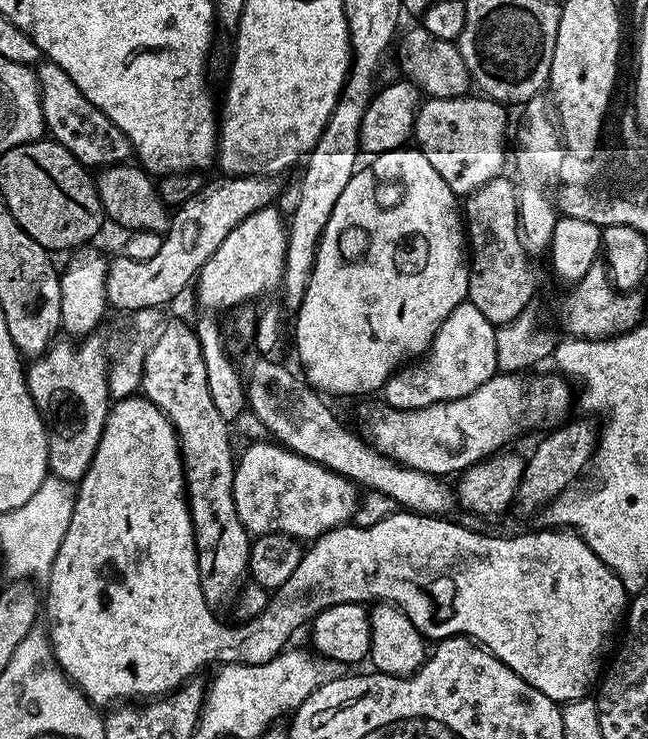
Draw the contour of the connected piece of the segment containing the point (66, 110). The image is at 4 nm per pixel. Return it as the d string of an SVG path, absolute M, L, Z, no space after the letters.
M50 59L35 65L36 80L40 83L40 101L46 132L58 141L78 162L89 170L103 170L112 164L122 164L133 159L132 143L94 102L90 102L74 84L74 78Z

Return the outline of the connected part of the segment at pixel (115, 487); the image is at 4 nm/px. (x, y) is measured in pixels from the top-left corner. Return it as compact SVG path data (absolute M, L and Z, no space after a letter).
M135 394L124 399L117 399L109 407L108 417L102 430L102 438L98 442L98 450L86 470L86 474L78 481L76 501L74 502L74 514L70 518L70 526L66 530L66 538L62 538L62 546L52 563L52 569L48 572L48 600L46 596L46 612L53 616L52 628L50 627L50 639L52 649L56 655L56 661L61 670L68 675L76 687L84 691L84 695L97 706L112 706L117 703L119 696L124 698L159 698L170 692L176 691L185 680L191 680L207 664L265 664L279 656L289 647L288 639L307 625L322 610L339 604L364 604L371 602L383 602L394 604L401 608L414 622L414 626L429 641L439 642L447 640L450 636L467 636L475 640L477 644L488 649L496 655L510 670L514 670L530 686L542 690L550 699L557 702L569 702L583 700L589 695L591 688L601 679L602 669L606 664L604 651L608 648L608 639L617 632L625 619L630 603L629 589L625 588L619 576L615 576L590 550L588 543L581 536L571 530L529 530L525 536L516 536L511 540L508 536L492 536L488 532L475 532L474 529L466 529L452 518L441 518L413 512L409 510L397 510L381 521L373 525L360 527L355 522L342 524L338 528L331 528L324 532L319 539L311 541L310 547L305 551L302 562L298 562L298 570L290 574L285 584L275 589L274 595L269 599L268 607L254 617L251 617L249 628L223 628L220 620L215 616L213 605L202 594L200 575L198 574L198 558L196 557L196 543L194 542L194 530L192 519L188 513L188 497L184 486L184 461L180 455L180 437L172 429L172 423L166 419L163 410L154 406L143 395Z

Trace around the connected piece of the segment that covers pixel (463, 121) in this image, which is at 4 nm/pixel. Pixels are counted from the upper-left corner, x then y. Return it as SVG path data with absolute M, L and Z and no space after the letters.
M483 94L428 98L418 108L415 147L426 154L430 166L442 174L446 186L458 198L467 198L503 173L500 171L504 168L504 147L508 144L508 112L499 100L490 100Z

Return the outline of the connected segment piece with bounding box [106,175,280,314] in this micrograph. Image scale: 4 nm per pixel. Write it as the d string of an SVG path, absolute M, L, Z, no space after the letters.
M221 175L220 180L209 179L203 190L194 194L185 204L179 205L171 217L168 231L162 242L162 250L154 254L146 262L131 260L130 257L123 254L117 255L117 260L113 259L108 266L108 277L106 278L106 294L108 295L109 305L113 309L121 308L127 314L136 313L143 308L161 308L171 300L176 300L184 291L189 291L190 285L199 277L202 266L222 246L226 234L238 226L250 214L254 214L259 208L267 208L275 205L276 195L280 192L279 179L276 176L225 176Z

